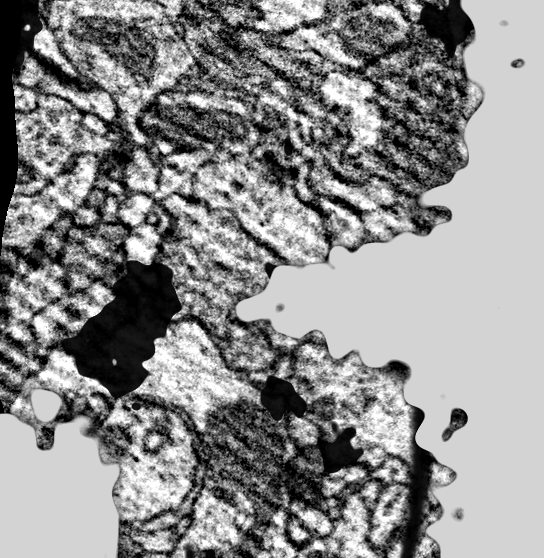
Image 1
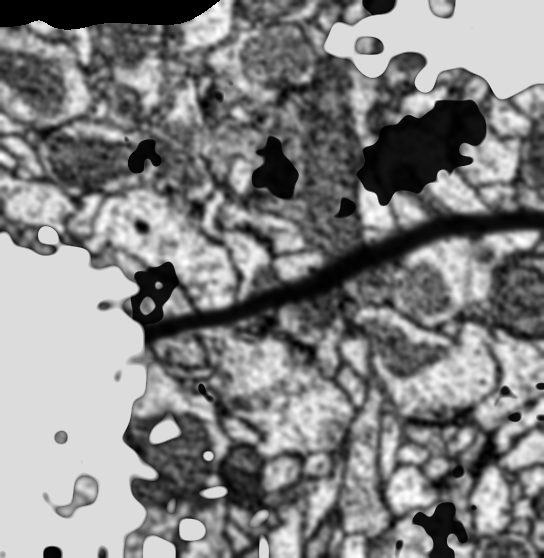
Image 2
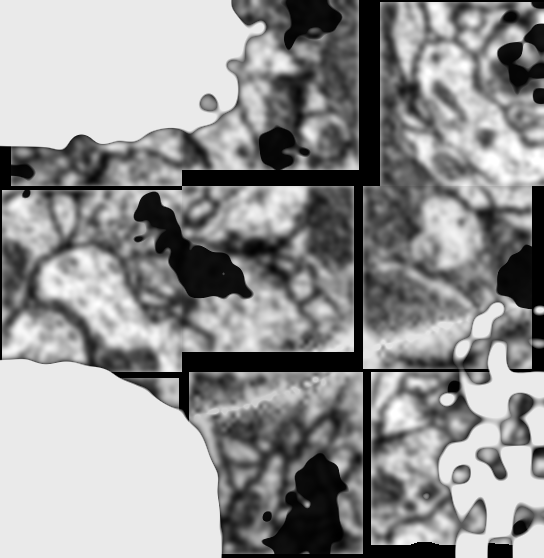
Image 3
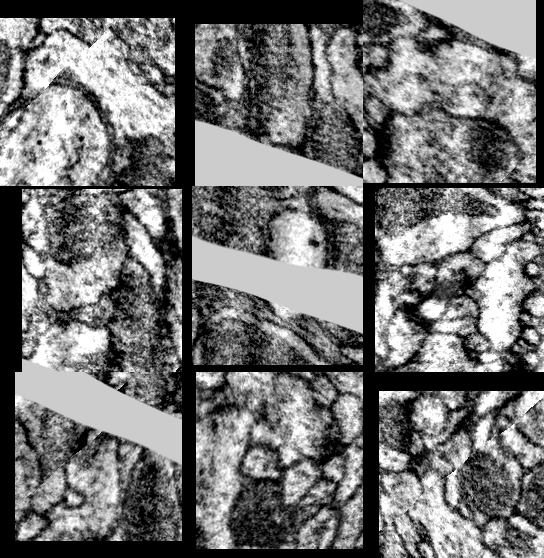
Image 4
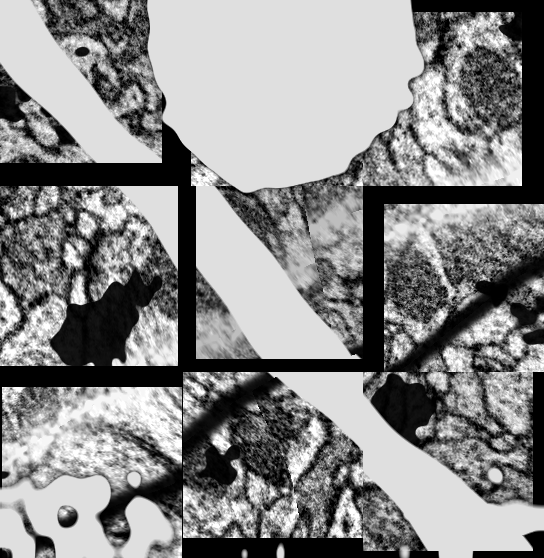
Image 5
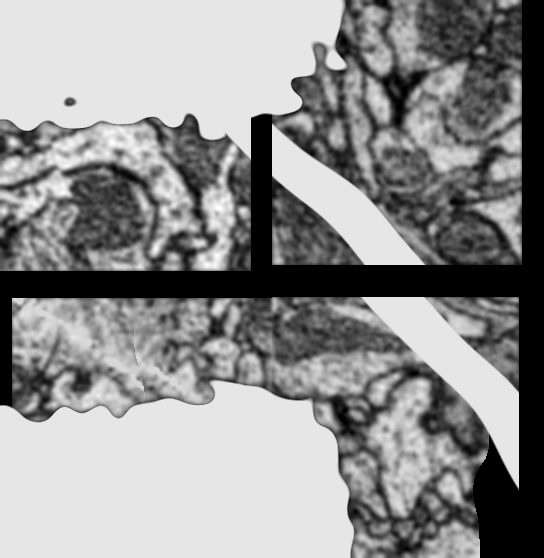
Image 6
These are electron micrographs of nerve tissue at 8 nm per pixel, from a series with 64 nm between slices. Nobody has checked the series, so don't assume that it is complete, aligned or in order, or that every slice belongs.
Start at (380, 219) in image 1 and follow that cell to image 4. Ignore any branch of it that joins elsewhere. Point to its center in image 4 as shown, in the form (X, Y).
(145, 387)

